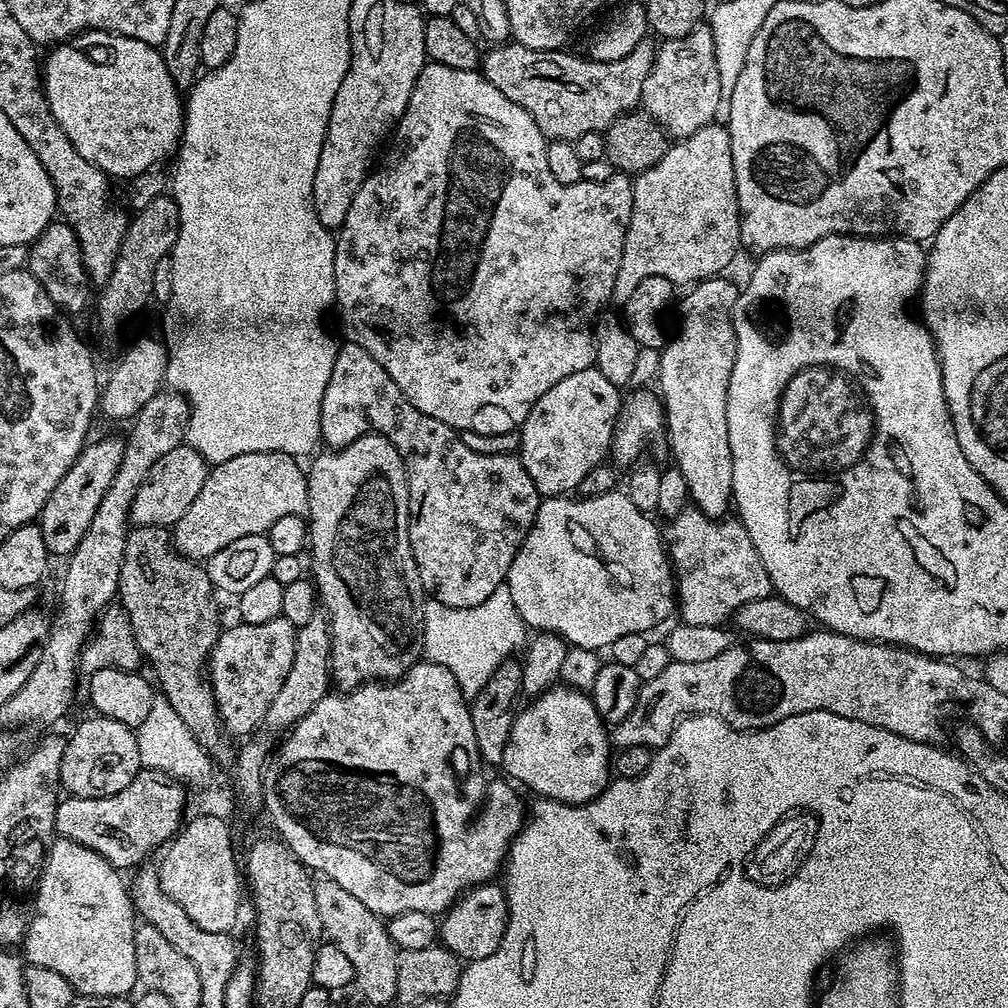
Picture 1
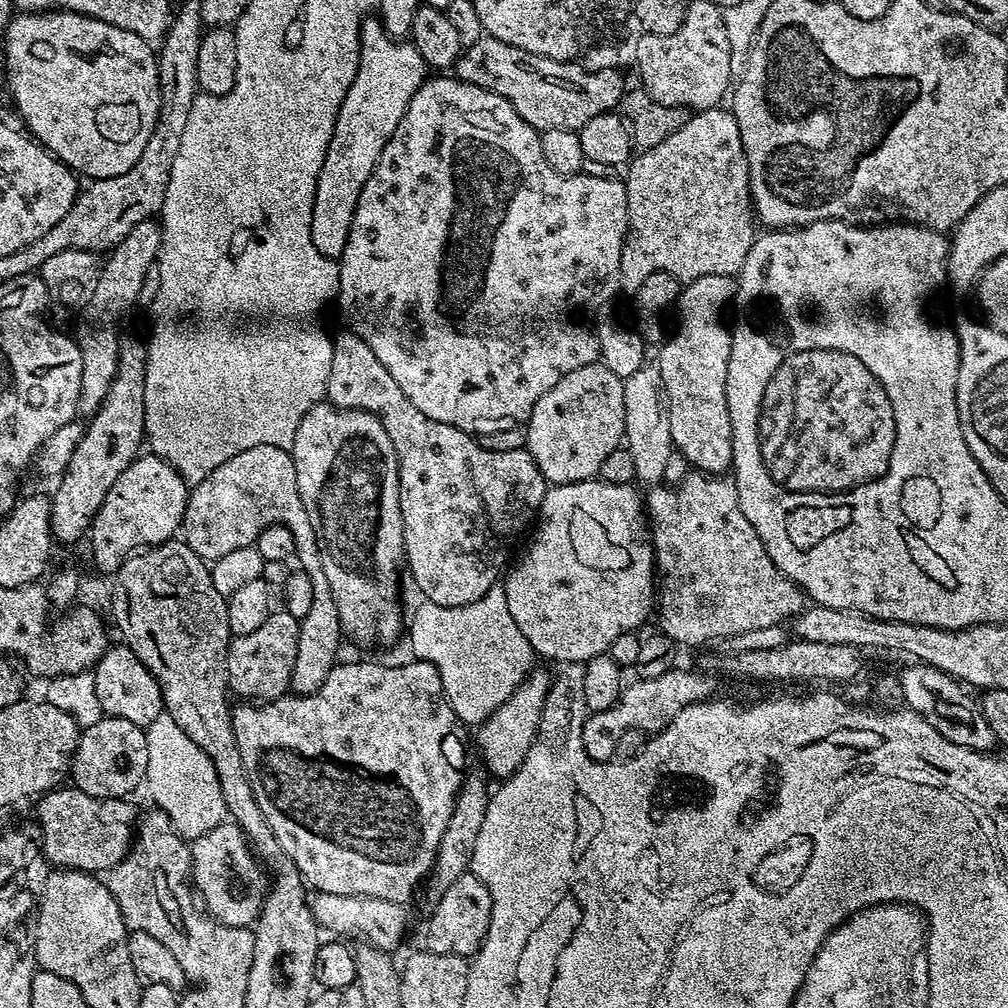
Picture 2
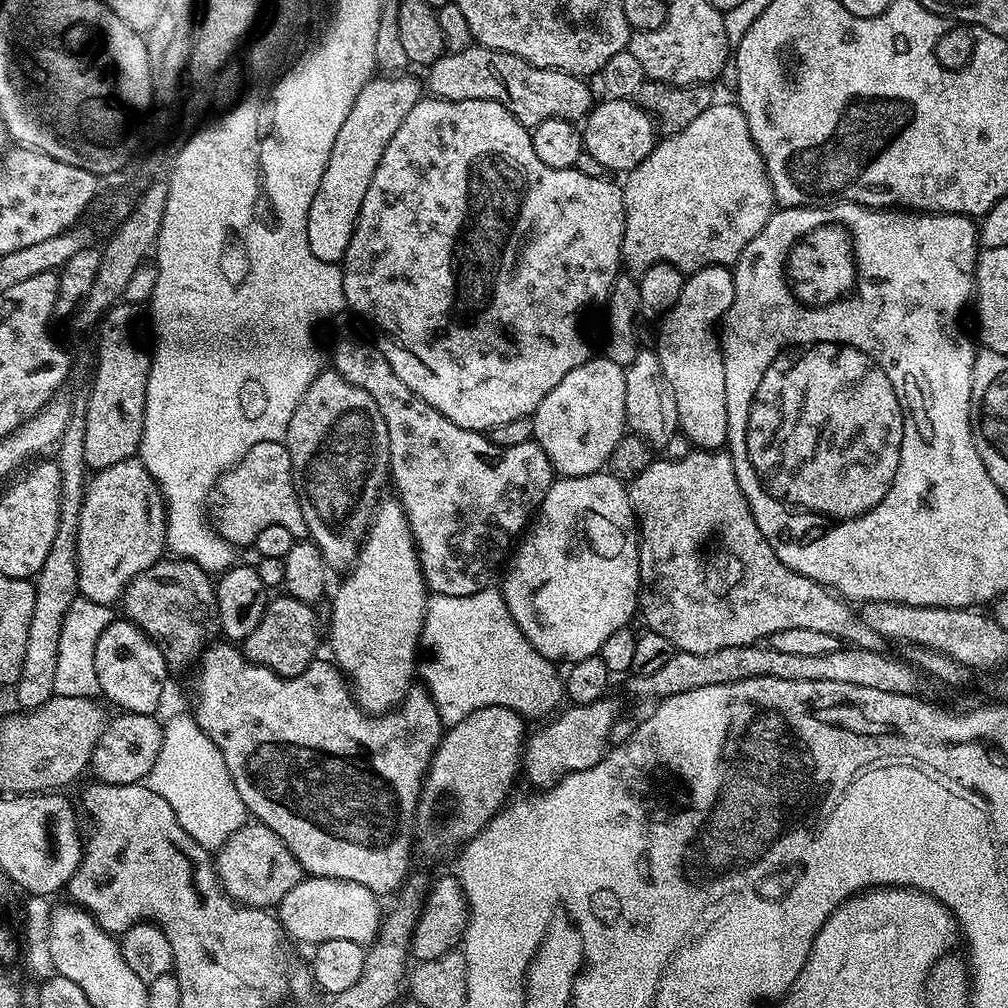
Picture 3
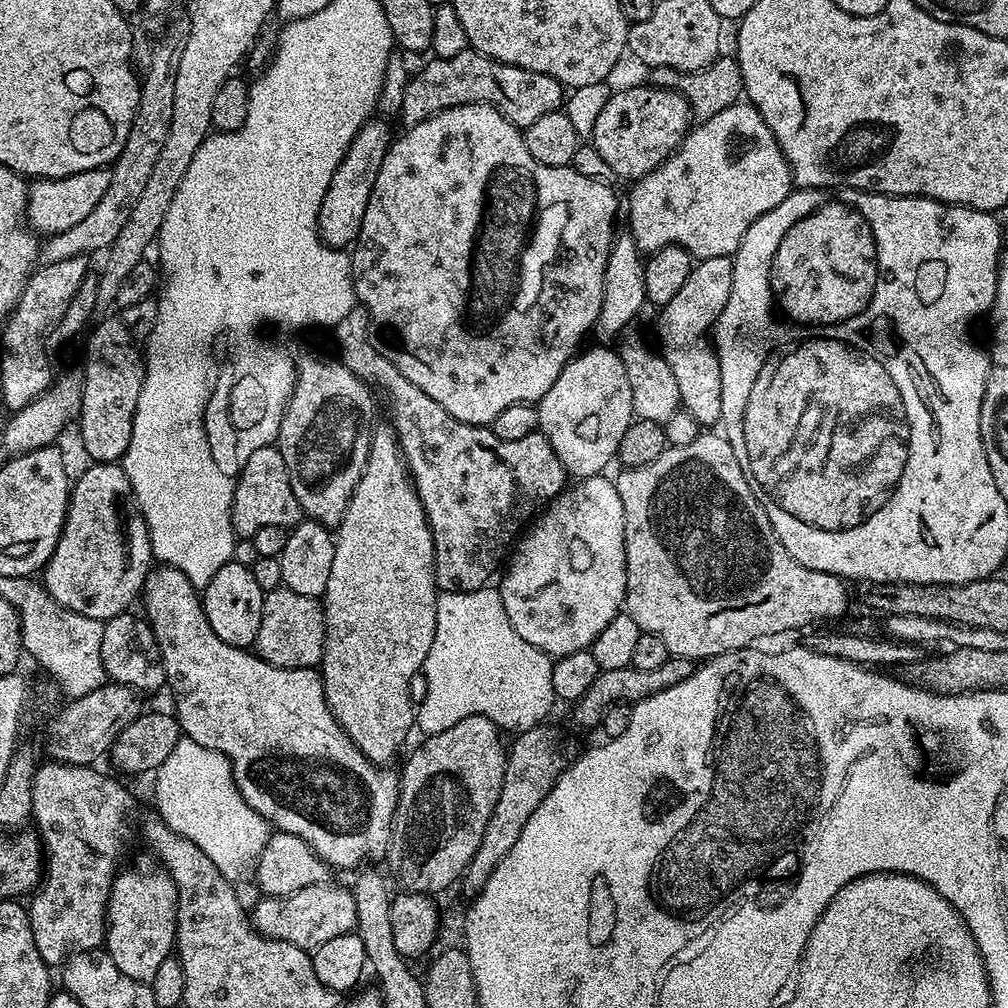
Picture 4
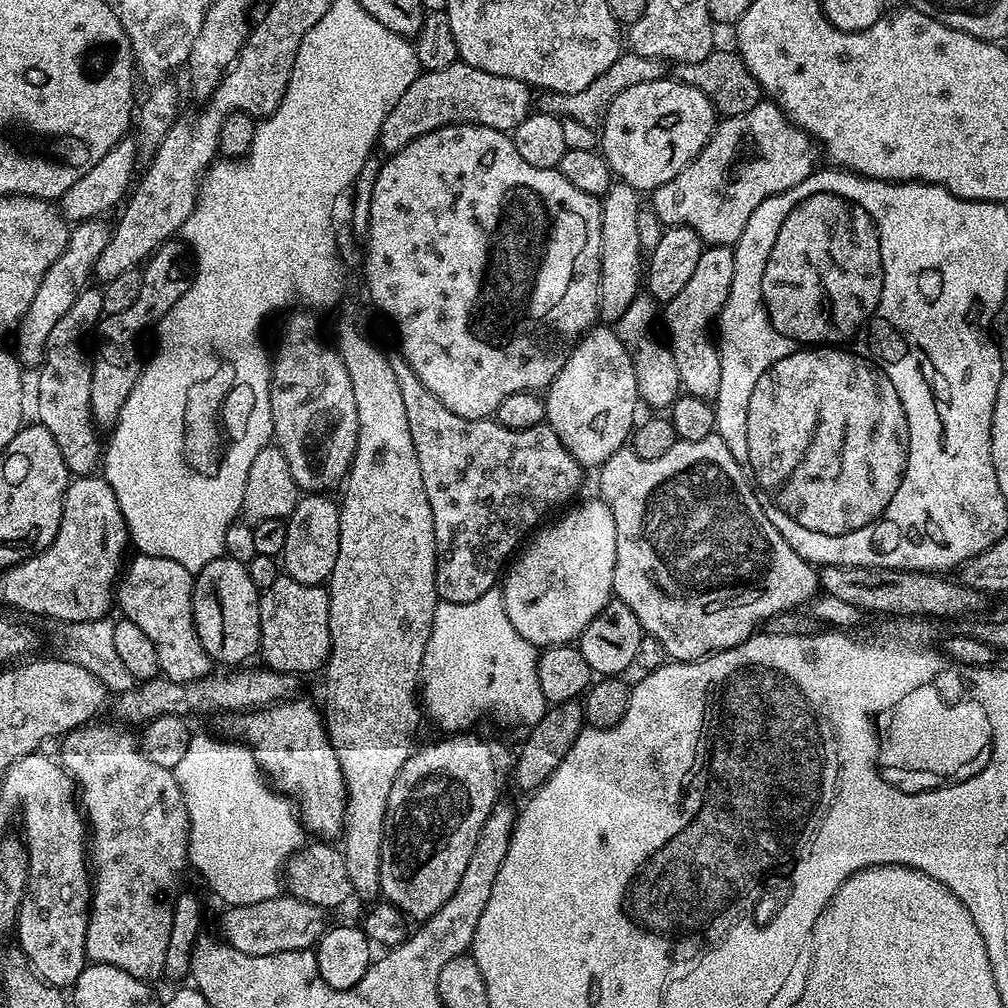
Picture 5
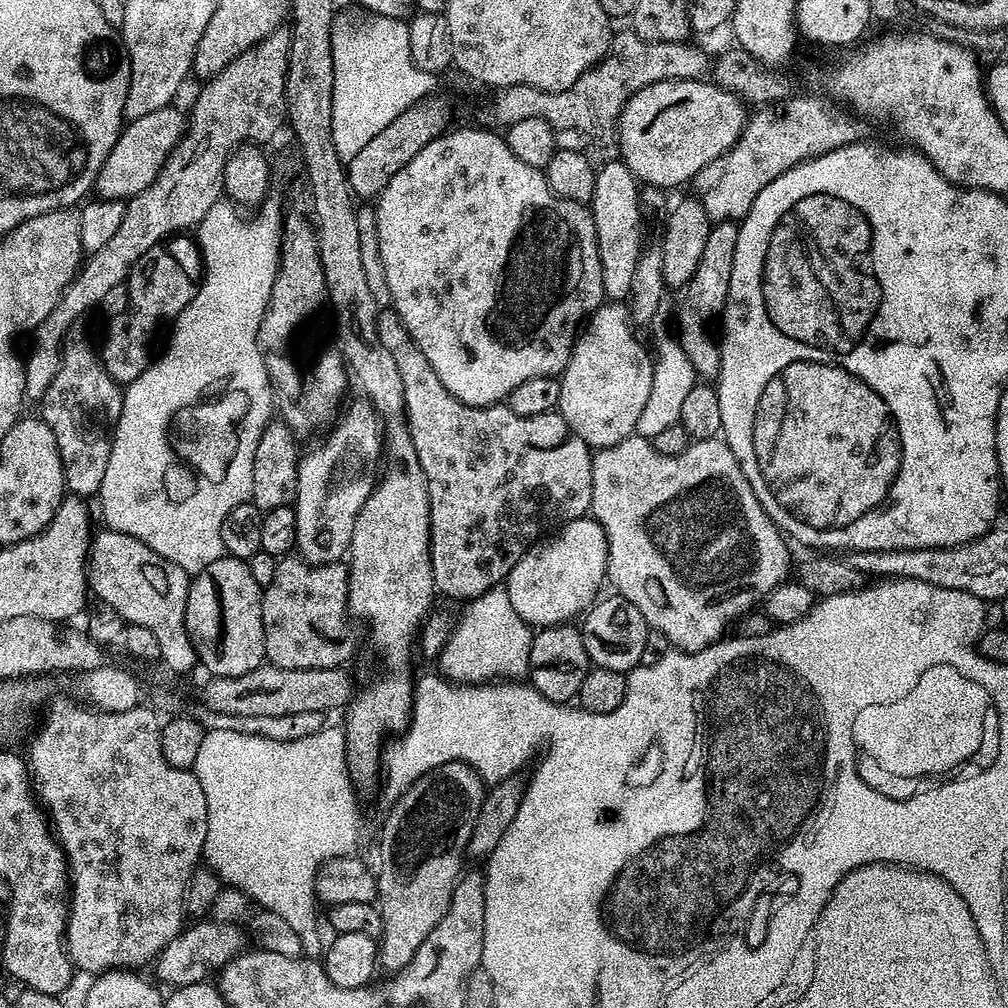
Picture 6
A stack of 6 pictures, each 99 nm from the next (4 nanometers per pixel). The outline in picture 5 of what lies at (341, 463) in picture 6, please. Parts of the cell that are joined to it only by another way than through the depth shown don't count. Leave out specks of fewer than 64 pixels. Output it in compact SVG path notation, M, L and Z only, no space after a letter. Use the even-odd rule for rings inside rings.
M328 494L301 495L296 509L287 517L282 568L294 582L323 585L332 577L340 545L340 506L330 497Z

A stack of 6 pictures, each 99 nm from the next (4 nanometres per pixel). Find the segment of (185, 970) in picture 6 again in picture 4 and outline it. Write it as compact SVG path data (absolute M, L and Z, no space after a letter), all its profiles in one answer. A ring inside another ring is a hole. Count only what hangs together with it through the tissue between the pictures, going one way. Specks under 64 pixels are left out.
M335 883L311 884L289 896L264 896L250 908L250 923L261 936L290 942L305 950L314 950L338 934L353 931L356 926L356 907L347 887L335 888Z

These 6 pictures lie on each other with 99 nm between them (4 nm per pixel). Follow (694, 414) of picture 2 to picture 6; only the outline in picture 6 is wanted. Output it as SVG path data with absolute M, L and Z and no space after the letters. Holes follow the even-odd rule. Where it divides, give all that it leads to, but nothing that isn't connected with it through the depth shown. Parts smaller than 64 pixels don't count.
M721 220L713 223L710 235L706 238L706 246L702 250L702 259L698 262L698 270L694 270L694 278L682 289L684 296L680 300L680 309L674 312L674 324L680 327L678 339L682 350L686 350L686 358L690 358L690 366L694 366L697 377L712 382L720 374L720 345L717 337L708 333L708 320L721 315L724 303L728 301L730 290L730 270L734 270L734 250L738 246L739 223Z

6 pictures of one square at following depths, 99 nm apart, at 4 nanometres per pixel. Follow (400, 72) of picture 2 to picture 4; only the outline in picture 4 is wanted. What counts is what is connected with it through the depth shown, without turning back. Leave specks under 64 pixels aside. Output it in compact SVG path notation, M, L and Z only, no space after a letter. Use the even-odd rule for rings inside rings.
M373 118L362 125L350 142L338 170L334 170L334 178L330 178L326 198L322 198L322 206L318 210L316 227L320 230L321 241L333 250L344 250L356 243L370 190L374 190L374 178L378 178L384 155L394 139L394 132L388 129L388 124L387 119Z

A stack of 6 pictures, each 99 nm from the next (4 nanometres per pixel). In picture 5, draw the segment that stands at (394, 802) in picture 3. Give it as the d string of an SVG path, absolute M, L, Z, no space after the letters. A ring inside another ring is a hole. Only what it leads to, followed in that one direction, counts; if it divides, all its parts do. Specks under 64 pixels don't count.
M139 554L133 555L133 560L127 561L126 567L123 569L122 575L116 585L116 591L114 593L115 603L118 608L121 608L123 619L134 622L134 626L139 626L140 629L147 634L150 638L150 642L154 642L154 650L158 654L158 666L160 667L159 675L166 680L173 680L174 682L190 682L191 680L200 680L204 676L209 675L213 671L214 662L206 654L206 650L202 646L202 642L198 638L196 633L196 627L194 626L194 618L192 617L192 585L194 583L193 573L186 570L186 566L178 566L178 562L170 562L170 558L154 558L153 556L142 556ZM300 699L283 700L281 704L250 712L221 715L219 735L239 738L252 749L256 765L266 774L271 787L294 798L298 815L305 829L316 835L313 837L336 838L341 835L346 811L344 775L328 740L321 709Z

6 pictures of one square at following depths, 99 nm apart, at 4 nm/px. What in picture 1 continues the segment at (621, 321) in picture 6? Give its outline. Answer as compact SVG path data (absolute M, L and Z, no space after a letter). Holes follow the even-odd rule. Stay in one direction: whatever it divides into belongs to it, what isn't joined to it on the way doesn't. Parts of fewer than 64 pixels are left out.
M594 366L586 370L578 370L578 374L570 374L570 378L562 378L562 382L558 382L558 386L550 386L550 390L546 390L546 394L542 394L542 398L538 398L538 402L532 404L530 414L518 429L520 434L520 451L518 455L522 466L526 466L526 474L530 474L530 478L536 483L536 489L539 490L541 497L547 498L575 493L580 487L582 478L586 478L586 474L590 474L590 470L594 470L594 466L605 463L607 456L604 455L609 455L612 446L612 434L616 431L616 421L620 419L621 407L621 389L616 388L614 382L609 382Z

